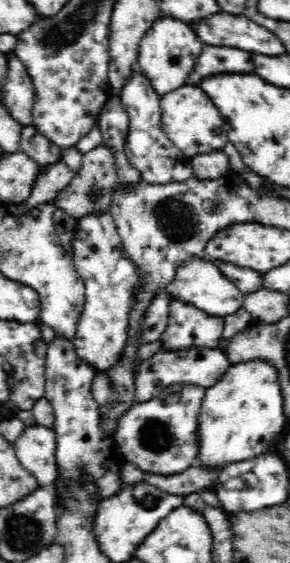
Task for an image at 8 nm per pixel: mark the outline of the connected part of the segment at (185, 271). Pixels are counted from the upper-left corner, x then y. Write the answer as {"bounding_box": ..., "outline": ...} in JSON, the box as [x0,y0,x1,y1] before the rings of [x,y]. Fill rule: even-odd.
{"bounding_box":[167,256,245,317],"outline":[[[201,256],[186,260],[176,269],[176,276],[168,285],[167,290],[173,297],[191,303],[210,315],[220,317],[230,315],[243,306],[245,295],[234,285],[234,282],[226,278],[226,274],[222,274],[220,265]]]}

